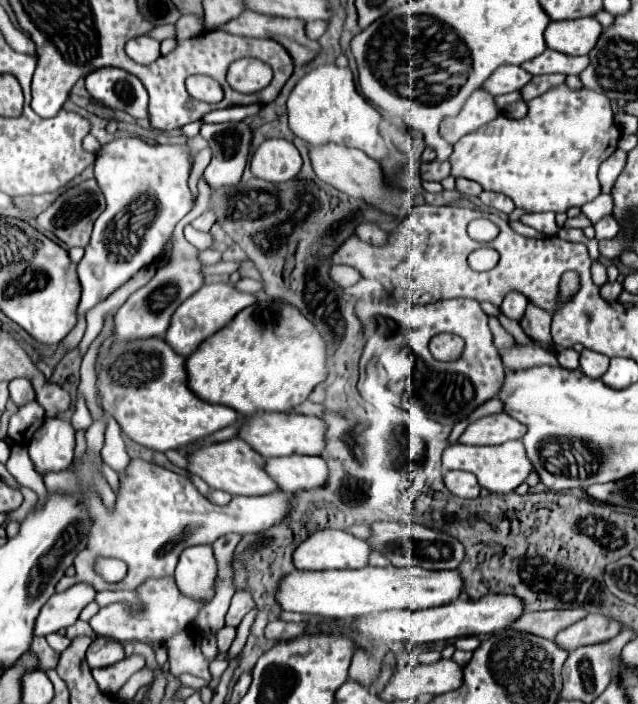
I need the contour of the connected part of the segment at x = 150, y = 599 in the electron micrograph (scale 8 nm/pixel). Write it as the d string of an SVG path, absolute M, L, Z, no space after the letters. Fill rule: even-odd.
M174 578L164 580L148 580L148 584L142 584L136 588L136 594L140 596L140 602L144 604L142 614L132 614L130 608L124 608L124 604L110 604L106 608L100 608L96 616L90 618L90 626L98 636L112 638L118 642L126 640L138 640L138 642L166 642L172 634L178 630L186 630L188 624L192 624L194 616L202 608L202 604L196 604L196 600L188 600L186 596L180 596L180 590L174 584Z

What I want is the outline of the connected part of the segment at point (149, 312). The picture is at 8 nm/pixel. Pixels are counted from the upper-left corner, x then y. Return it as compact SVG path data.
M178 224L174 230L174 248L172 248L172 256L170 262L162 268L156 270L154 278L140 290L136 290L126 304L116 312L114 322L116 322L116 338L120 340L134 340L134 338L152 338L152 336L160 336L164 338L170 318L174 314L174 310L186 300L190 298L196 290L202 288L204 284L204 274L202 274L202 262L198 258L198 248L194 248L182 234L184 224Z

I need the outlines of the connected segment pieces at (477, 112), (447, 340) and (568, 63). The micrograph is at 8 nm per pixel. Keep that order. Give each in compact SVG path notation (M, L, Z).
M476 90L462 106L462 110L456 116L446 116L440 122L440 134L450 142L456 144L460 136L480 128L488 120L496 118L500 112L494 104L494 98L488 96L484 90Z
M438 334L430 340L430 352L436 360L448 362L460 358L460 352L464 348L464 340L456 338L452 334Z
M546 48L540 56L522 64L530 74L580 74L588 66L588 56L568 56Z

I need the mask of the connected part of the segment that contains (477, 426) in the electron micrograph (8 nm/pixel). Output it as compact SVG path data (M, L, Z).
M500 412L500 414L484 416L484 418L472 422L462 432L458 442L460 444L476 444L476 446L502 444L508 440L518 440L522 434L524 434L524 424L512 420L510 416L504 416L504 412Z

